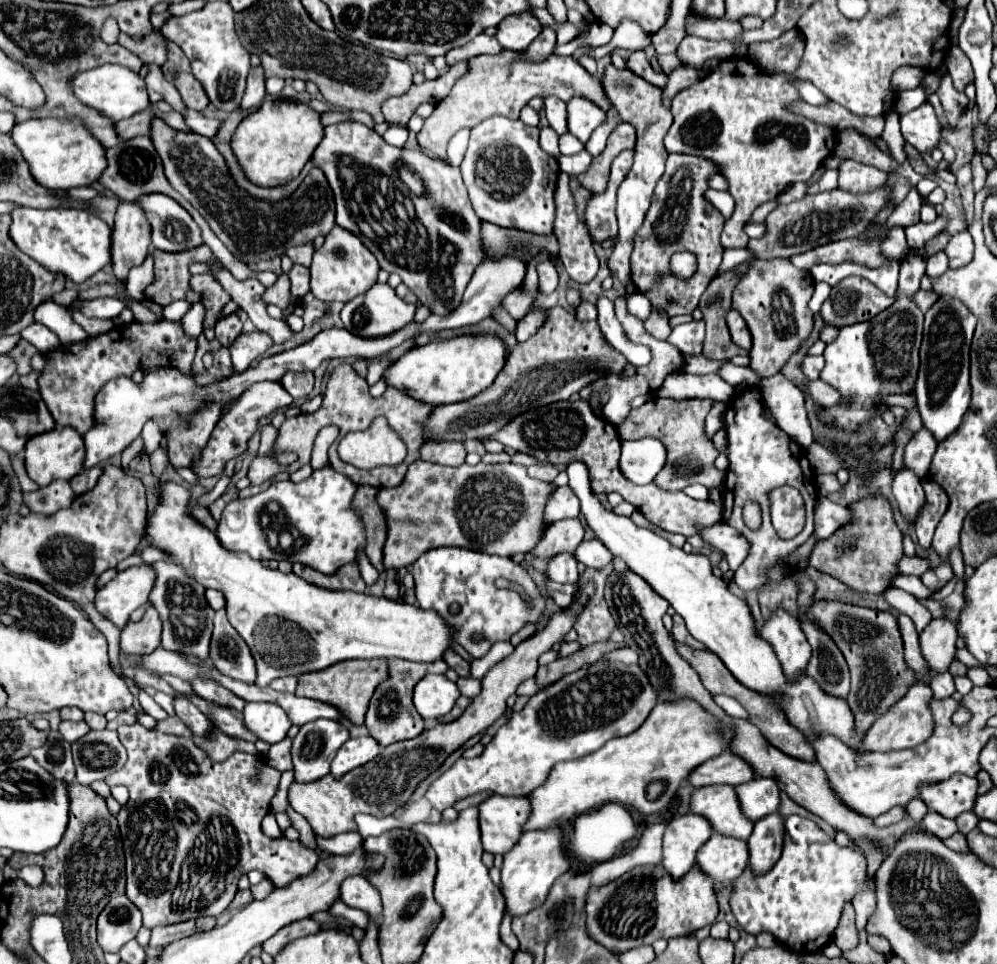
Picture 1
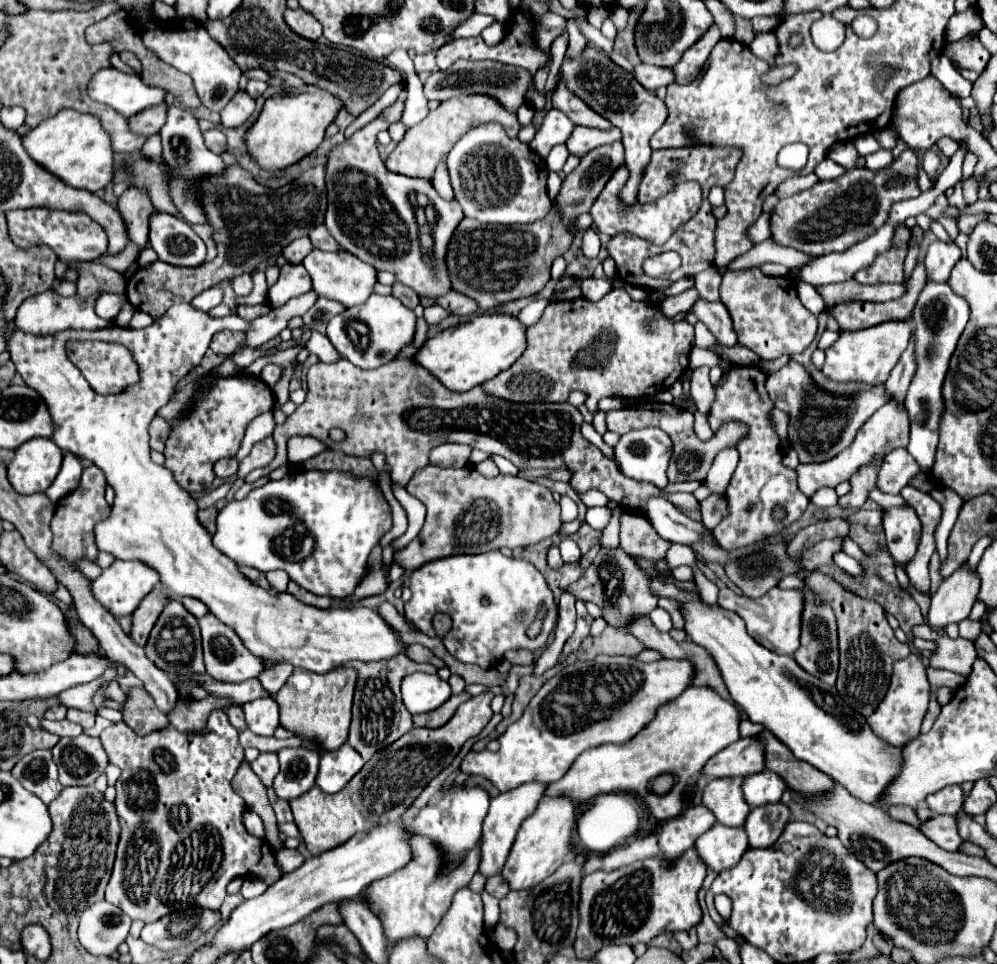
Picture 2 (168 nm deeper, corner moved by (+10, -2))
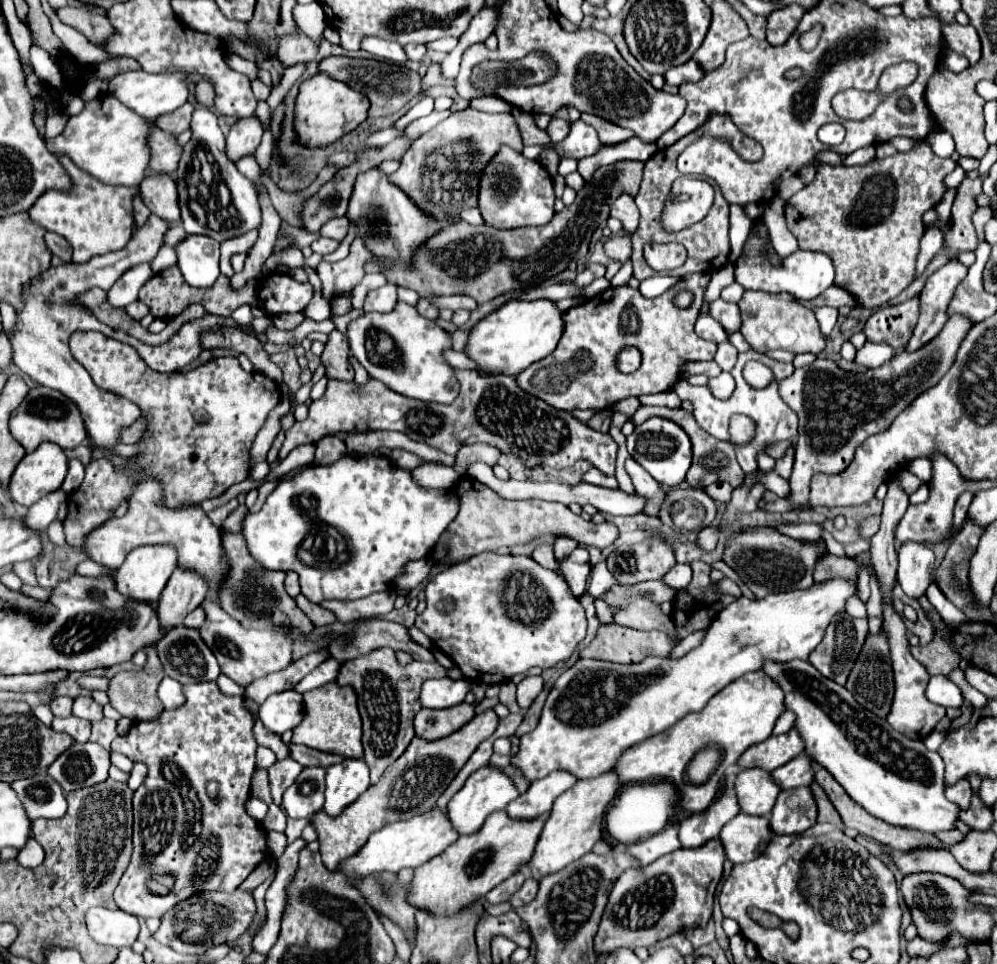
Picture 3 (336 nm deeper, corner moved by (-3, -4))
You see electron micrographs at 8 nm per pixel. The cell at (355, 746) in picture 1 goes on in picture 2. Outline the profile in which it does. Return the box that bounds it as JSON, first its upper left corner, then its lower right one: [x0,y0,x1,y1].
[316,744,362,794]

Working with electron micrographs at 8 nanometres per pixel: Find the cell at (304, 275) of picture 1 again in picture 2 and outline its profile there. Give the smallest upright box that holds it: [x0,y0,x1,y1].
[268,264,312,308]

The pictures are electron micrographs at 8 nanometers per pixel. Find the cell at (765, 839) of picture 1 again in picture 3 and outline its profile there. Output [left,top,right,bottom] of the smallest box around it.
[771,786,817,836]

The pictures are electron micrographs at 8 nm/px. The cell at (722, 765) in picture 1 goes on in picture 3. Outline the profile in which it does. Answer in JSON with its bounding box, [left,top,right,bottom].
[737,728,803,772]

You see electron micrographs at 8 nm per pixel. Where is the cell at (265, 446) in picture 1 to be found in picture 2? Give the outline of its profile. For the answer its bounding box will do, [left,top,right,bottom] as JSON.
[238,436,276,482]

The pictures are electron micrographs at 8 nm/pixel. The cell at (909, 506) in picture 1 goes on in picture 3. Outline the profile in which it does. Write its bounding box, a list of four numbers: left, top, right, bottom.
[897,540,935,598]

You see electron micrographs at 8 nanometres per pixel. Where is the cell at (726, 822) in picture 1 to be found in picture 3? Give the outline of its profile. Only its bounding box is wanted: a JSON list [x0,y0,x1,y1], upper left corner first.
[735,768,781,816]

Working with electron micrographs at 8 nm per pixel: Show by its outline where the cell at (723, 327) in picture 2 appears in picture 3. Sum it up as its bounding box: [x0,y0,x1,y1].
[709,298,741,334]

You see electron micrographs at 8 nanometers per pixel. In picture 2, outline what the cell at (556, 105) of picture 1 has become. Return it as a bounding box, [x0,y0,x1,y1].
[528,108,574,158]

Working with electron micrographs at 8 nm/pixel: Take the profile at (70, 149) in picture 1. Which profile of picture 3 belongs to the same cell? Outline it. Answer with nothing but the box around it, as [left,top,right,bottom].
[45,96,149,186]

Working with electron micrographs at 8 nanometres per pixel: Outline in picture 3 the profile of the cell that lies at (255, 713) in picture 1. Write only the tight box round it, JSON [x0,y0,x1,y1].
[259,690,303,734]

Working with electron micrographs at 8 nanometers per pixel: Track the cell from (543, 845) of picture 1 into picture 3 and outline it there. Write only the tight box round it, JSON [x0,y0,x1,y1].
[527,772,621,880]

